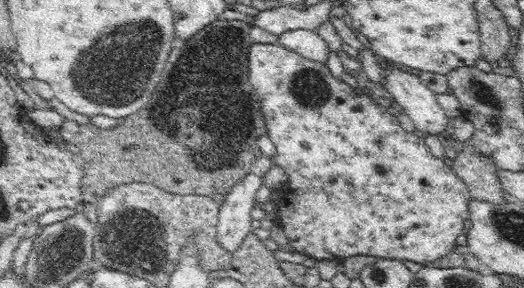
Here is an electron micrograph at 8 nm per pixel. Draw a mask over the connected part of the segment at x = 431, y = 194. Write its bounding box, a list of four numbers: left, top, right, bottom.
[249,43,473,265]

